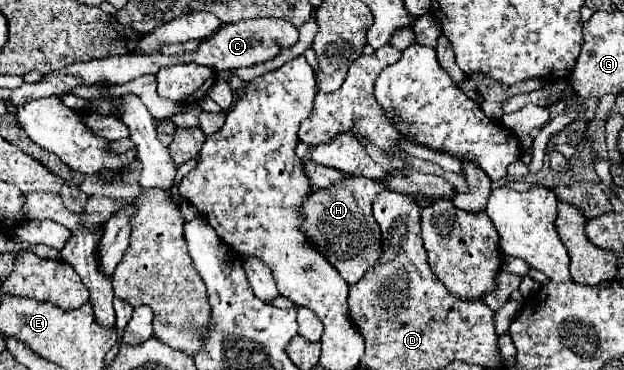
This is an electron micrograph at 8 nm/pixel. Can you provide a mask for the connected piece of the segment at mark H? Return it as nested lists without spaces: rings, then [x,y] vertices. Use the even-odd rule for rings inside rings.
[[[387,173],[385,177],[381,179],[367,179],[365,175],[347,175],[343,177],[339,183],[335,183],[335,187],[329,187],[329,189],[317,189],[313,191],[305,201],[303,201],[303,207],[299,207],[299,213],[303,215],[303,223],[301,223],[301,231],[305,235],[309,235],[309,243],[313,243],[313,247],[317,251],[323,251],[323,257],[329,259],[329,263],[339,271],[339,275],[349,283],[353,285],[355,279],[361,279],[363,273],[367,269],[371,269],[379,255],[381,255],[381,231],[379,231],[379,225],[377,221],[373,219],[373,213],[371,213],[371,203],[373,199],[387,189],[387,179],[389,179],[391,173]]]

